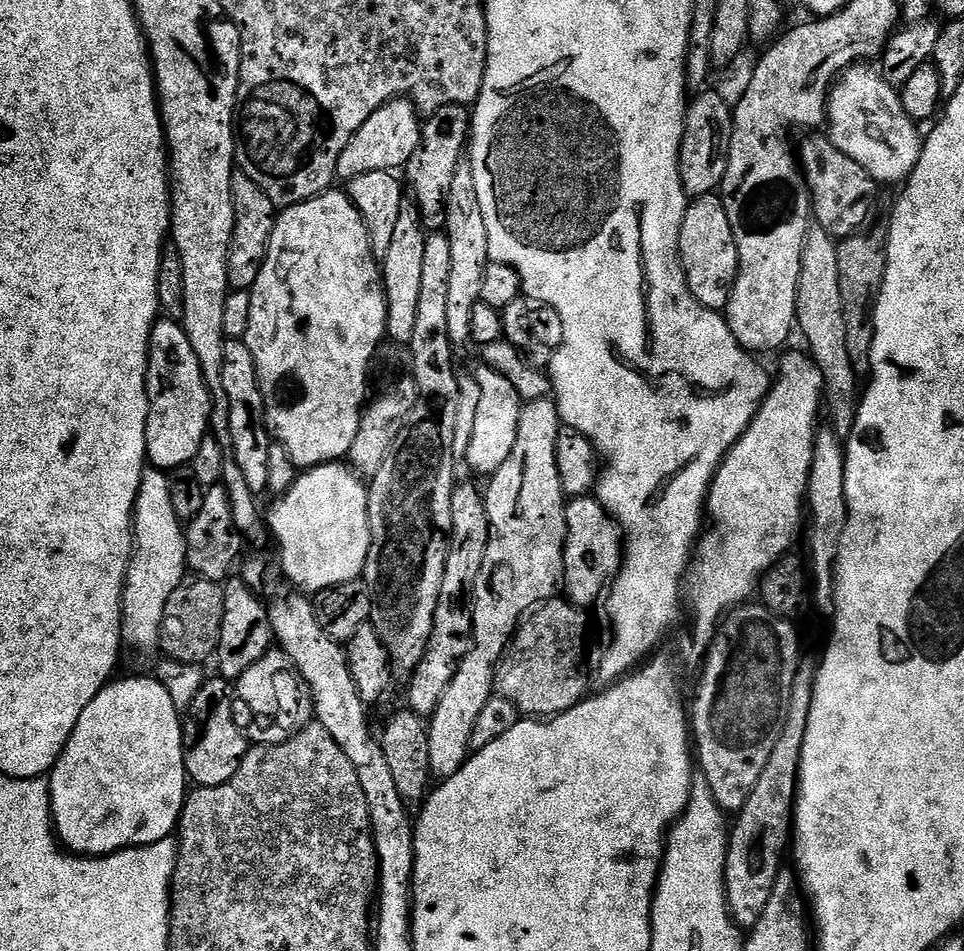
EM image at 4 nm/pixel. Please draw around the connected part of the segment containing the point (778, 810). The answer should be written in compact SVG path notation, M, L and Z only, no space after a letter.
M795 707L786 710L786 726L782 726L782 734L778 742L774 742L770 759L758 777L758 786L750 790L750 798L746 798L742 810L735 813L728 833L724 889L728 895L728 910L744 930L752 929L762 910L766 910L766 902L770 902L770 894L782 871L780 863L784 860L784 851L787 853L790 848L796 783L800 780L802 742L806 738L808 721L803 711L796 711Z

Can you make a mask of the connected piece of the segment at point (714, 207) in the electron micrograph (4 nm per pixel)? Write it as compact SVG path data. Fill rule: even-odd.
M700 198L695 201L696 212L684 217L682 234L680 235L680 258L684 262L684 273L688 279L690 290L696 300L708 308L724 310L728 307L728 299L736 276L740 273L738 246L734 242L734 234L730 230L730 218L726 210L715 199Z

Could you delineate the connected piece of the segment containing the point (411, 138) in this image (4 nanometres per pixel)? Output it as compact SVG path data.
M397 98L389 104L384 104L350 138L346 150L342 150L342 158L338 158L336 175L341 181L347 182L362 174L371 172L392 172L396 168L403 169L408 160L418 150L420 133L422 131L422 116L417 112L411 99Z

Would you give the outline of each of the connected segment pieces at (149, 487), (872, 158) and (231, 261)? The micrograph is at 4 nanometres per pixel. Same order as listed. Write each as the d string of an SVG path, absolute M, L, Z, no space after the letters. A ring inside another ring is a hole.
M149 467L140 483L134 513L134 551L124 583L124 638L130 645L152 652L161 647L160 635L165 631L162 618L170 594L186 578L185 525L174 514L170 503L170 479L161 469Z
M853 66L843 73L833 84L828 94L828 114L826 117L826 135L832 144L850 158L858 162L859 166L881 185L903 185L909 174L918 166L920 149L922 147L922 132L917 122L906 114L900 101L900 93L885 82L884 77L872 66Z
M239 170L232 173L232 201L234 202L234 230L232 231L232 245L228 247L228 287L238 292L247 292L258 282L258 274L262 274L262 266L268 257L270 238L274 234L274 226L278 209L258 186L244 172Z

